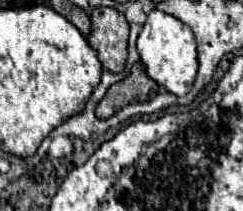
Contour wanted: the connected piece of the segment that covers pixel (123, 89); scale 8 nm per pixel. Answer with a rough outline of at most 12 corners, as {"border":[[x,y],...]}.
{"border":[[137,61],[127,79],[109,87],[97,117],[155,97],[159,85]]}

